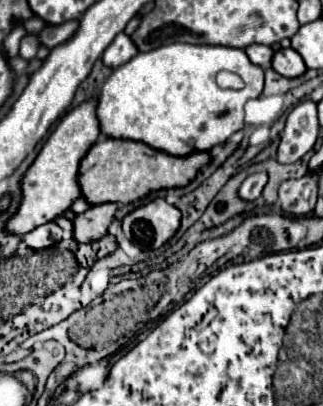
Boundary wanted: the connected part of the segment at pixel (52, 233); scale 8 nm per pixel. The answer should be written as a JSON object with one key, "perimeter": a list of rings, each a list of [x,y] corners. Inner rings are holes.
{"perimeter":[[[51,221],[51,223],[45,223],[45,225],[33,229],[31,233],[25,233],[21,239],[31,249],[47,249],[47,247],[57,245],[61,241],[61,235],[63,235],[63,231],[59,229],[59,225],[55,225]]]}

